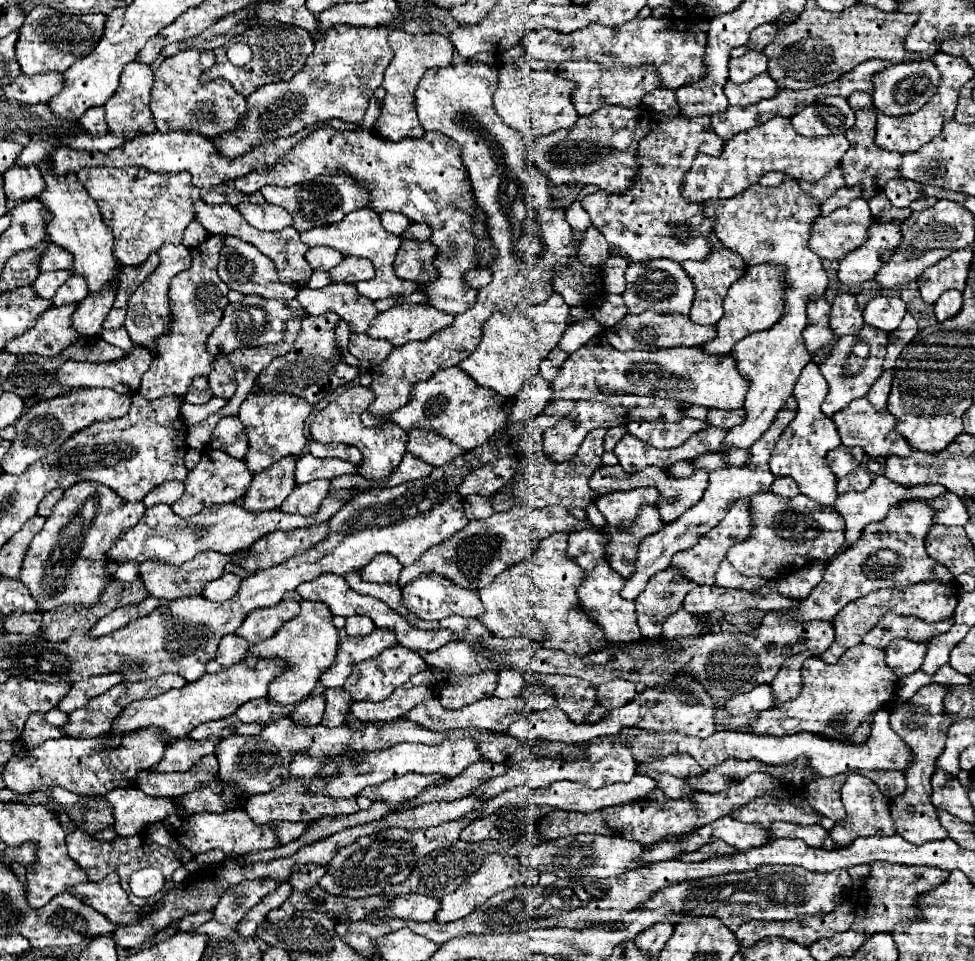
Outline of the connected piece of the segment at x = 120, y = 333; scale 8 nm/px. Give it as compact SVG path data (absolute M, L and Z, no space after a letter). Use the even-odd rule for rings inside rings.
M118 328L118 330L102 330L100 336L102 336L106 342L110 342L110 344L114 344L114 346L126 350L126 352L130 352L130 348L134 348L134 344L132 344L132 340L130 340L126 328Z

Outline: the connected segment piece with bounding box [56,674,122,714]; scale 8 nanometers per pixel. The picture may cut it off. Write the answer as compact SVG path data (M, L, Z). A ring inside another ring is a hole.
M108 674L108 676L92 676L90 680L84 682L76 682L72 684L72 688L68 690L68 694L56 704L56 708L64 714L70 714L78 708L84 708L84 704L88 704L94 696L100 696L102 692L110 690L112 686L120 684L122 676L118 674Z

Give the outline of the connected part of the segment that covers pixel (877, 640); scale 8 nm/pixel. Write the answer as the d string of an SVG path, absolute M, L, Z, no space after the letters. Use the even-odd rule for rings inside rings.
M888 614L888 616L882 616L880 622L876 624L876 628L864 636L864 642L870 646L876 646L876 648L882 648L882 650L888 648L888 644L892 644L892 640L898 640L898 638L928 642L934 636L948 632L950 626L952 626L952 618L942 620L938 624L928 624L920 618Z

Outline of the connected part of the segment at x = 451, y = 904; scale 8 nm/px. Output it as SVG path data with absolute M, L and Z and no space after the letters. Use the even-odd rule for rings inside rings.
M498 852L488 854L482 862L482 868L478 868L468 880L464 880L464 884L460 884L456 892L452 892L440 900L440 912L436 912L436 922L460 920L460 918L468 916L470 912L474 912L490 896L494 896L510 886L524 886L524 884L534 884L534 882L538 882L538 872L524 868L518 862L518 856L506 856L506 854L498 854Z

